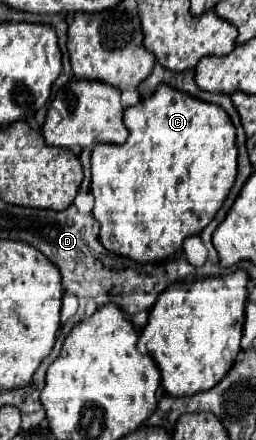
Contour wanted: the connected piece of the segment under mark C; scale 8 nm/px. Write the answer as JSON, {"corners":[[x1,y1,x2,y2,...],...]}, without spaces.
{"corners":[[159,85,157,91,147,97,141,99,139,105,133,105,129,109,125,109,125,125,129,129,129,137,123,145,97,145,91,151,91,173,93,173,93,181,91,181,91,193,95,197,95,207,93,207,93,217,99,221,101,225,101,243,107,251,133,259,137,263,155,263,155,261,163,261,165,257,173,257,177,253,181,253,183,249,183,241,191,235,201,233,215,217,215,213,223,207,235,177,237,177,237,147,235,147,235,127,229,119,229,115,219,107,219,105,211,105,205,101,199,101,187,93,181,93,169,85]]}

